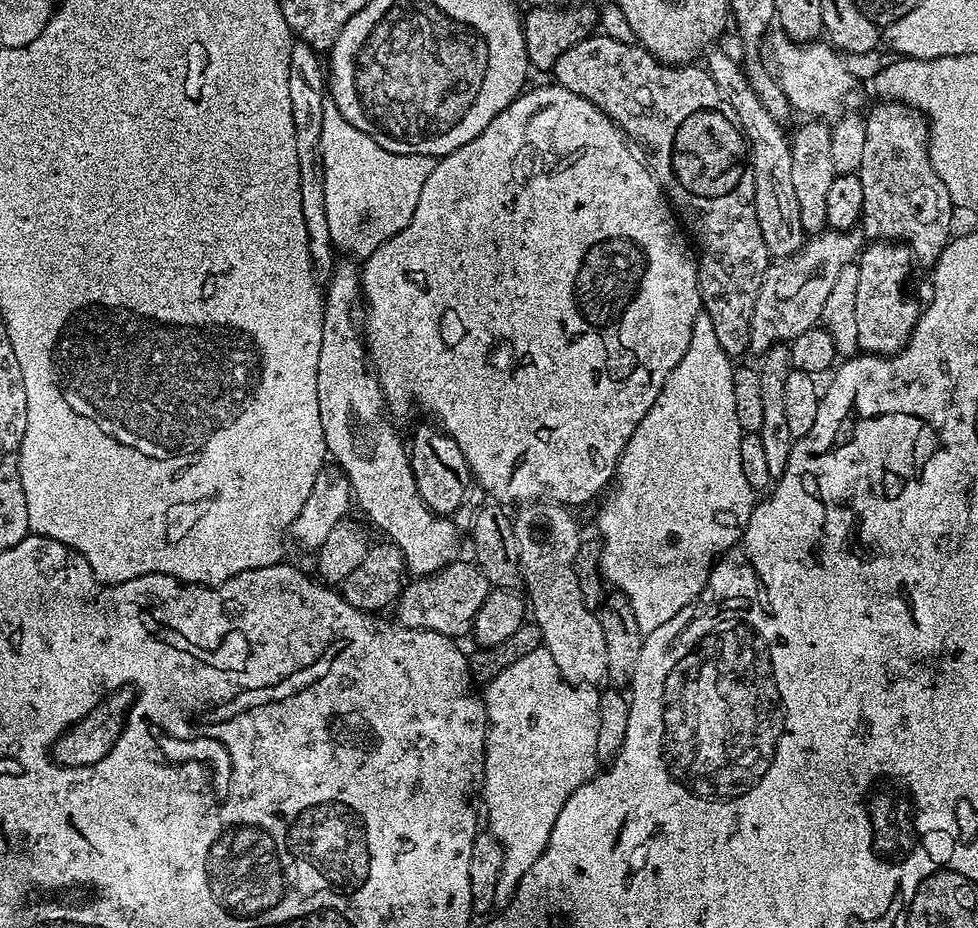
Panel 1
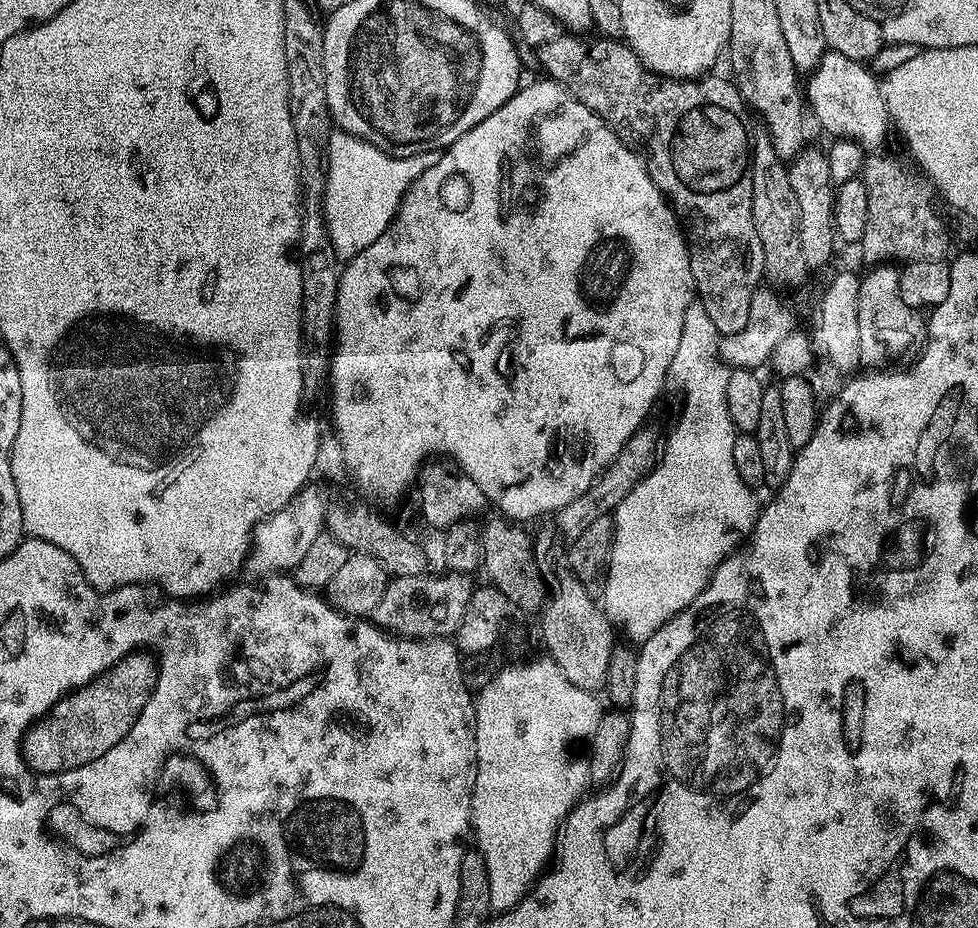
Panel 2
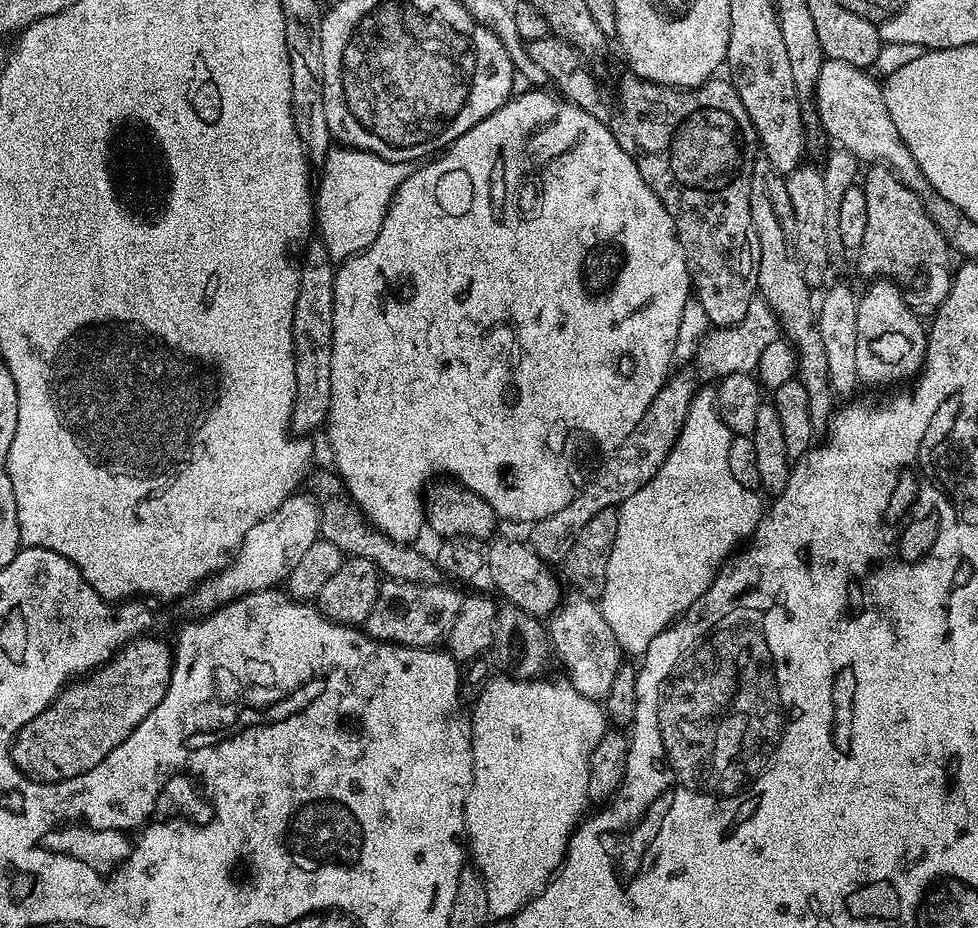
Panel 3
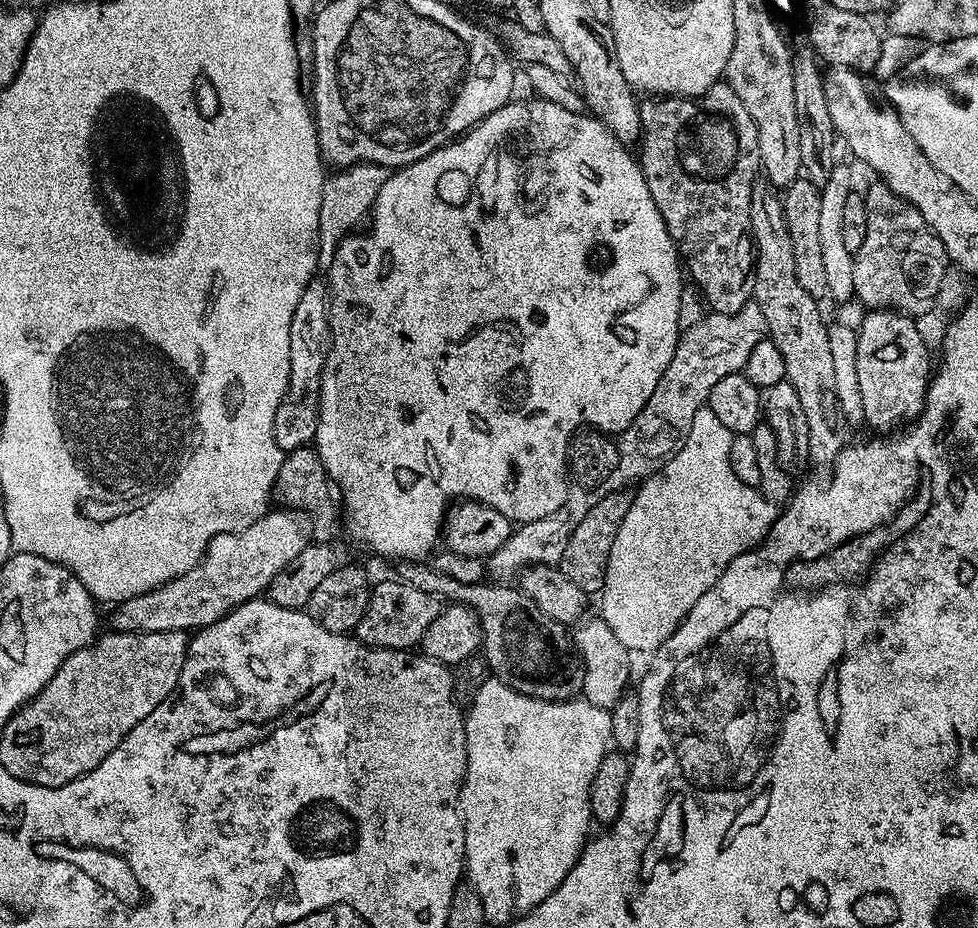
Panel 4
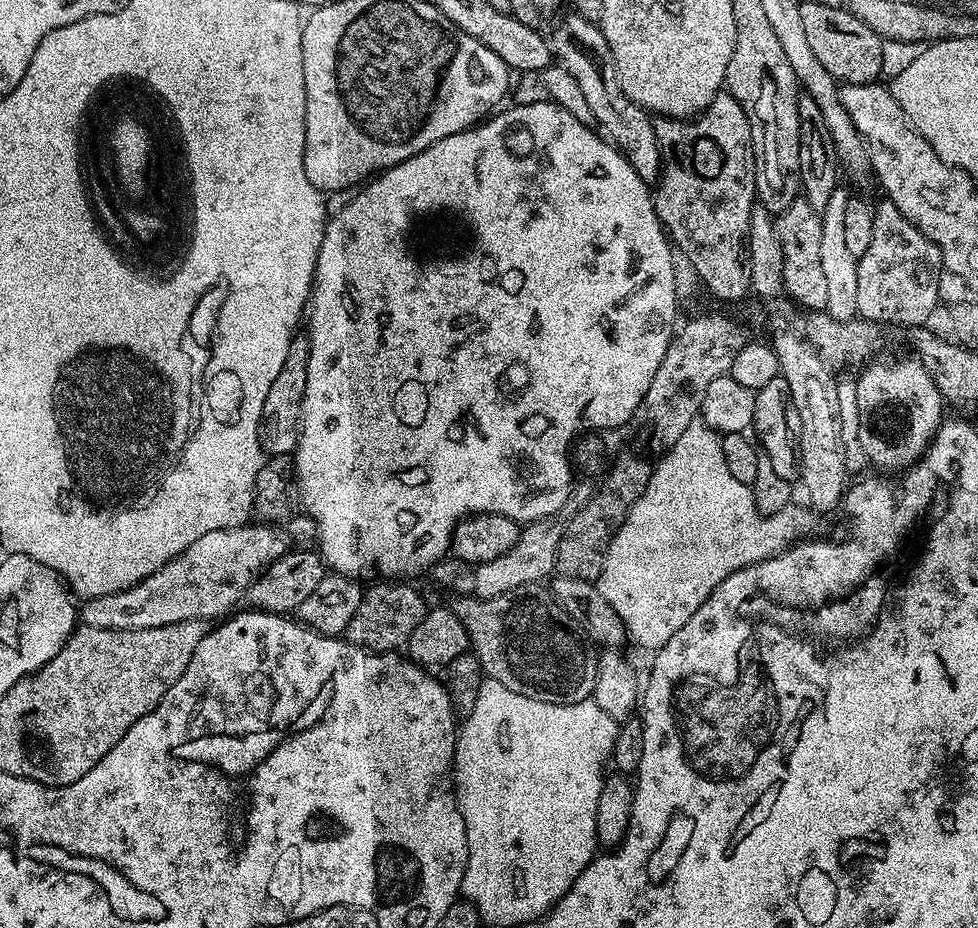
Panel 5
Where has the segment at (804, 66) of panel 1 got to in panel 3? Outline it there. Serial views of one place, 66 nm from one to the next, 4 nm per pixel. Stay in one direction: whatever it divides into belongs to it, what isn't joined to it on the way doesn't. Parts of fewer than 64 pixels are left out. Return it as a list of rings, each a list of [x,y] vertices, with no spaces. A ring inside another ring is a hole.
[[[825,59],[814,97],[824,135],[833,145],[850,150],[862,162],[879,162],[891,168],[902,183],[923,193],[926,181],[918,162],[910,154],[906,142],[902,142],[890,118],[890,110],[886,110],[881,85],[877,81],[875,84],[868,75],[865,69],[850,66],[850,62]]]

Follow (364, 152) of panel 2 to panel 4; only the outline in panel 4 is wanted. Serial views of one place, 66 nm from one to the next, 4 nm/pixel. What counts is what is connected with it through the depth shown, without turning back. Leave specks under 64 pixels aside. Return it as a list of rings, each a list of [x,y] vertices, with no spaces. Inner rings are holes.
[[[357,164],[329,175],[322,192],[322,207],[319,210],[319,242],[317,244],[317,265],[327,268],[332,264],[336,248],[363,219],[371,213],[378,190],[385,184],[387,169],[377,164]]]

